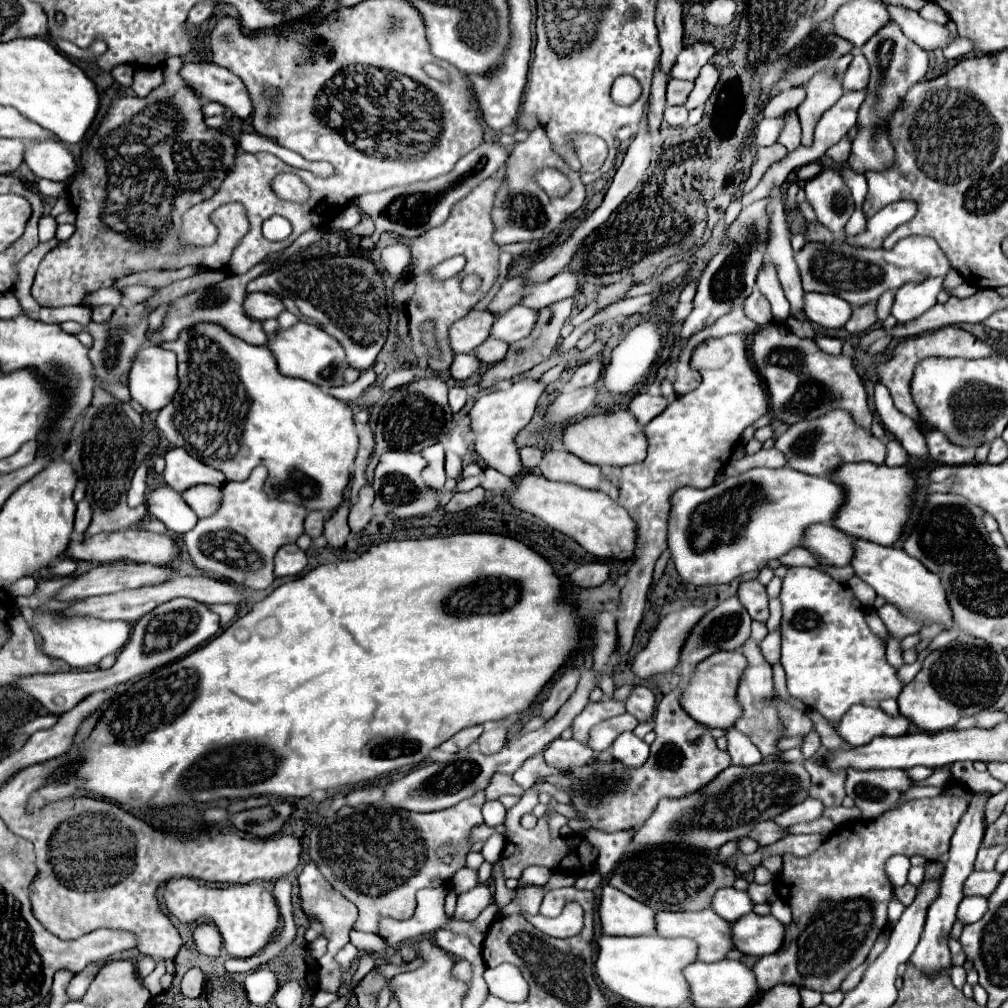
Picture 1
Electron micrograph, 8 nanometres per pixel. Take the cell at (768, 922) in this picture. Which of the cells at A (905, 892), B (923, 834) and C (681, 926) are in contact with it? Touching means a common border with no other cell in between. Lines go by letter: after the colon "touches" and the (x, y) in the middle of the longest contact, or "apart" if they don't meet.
A: apart
B: touches (779, 948)
C: touches (731, 935)

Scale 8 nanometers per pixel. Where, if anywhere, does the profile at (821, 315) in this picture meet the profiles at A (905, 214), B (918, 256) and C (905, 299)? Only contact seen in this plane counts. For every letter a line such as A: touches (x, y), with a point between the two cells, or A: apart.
A: apart
B: touches (831, 294)
C: apart

